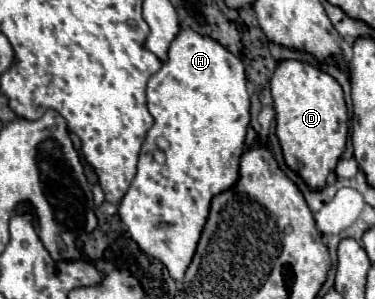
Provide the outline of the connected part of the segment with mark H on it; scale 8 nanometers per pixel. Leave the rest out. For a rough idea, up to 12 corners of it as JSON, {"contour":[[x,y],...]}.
{"contour":[[178,31],[118,215],[176,283],[238,181],[242,61]]}

